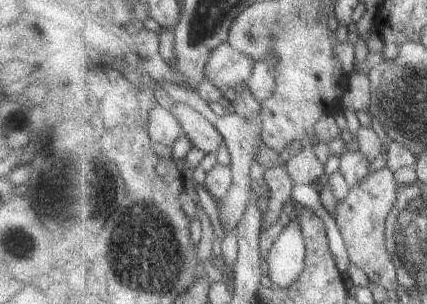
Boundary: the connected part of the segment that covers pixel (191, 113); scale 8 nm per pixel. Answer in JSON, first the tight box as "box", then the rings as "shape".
{"box":[170,102,224,154],"shape":[[[174,102],[170,111],[180,122],[184,135],[188,136],[205,154],[218,151],[218,147],[224,144],[222,134],[197,109],[182,102]]]}

